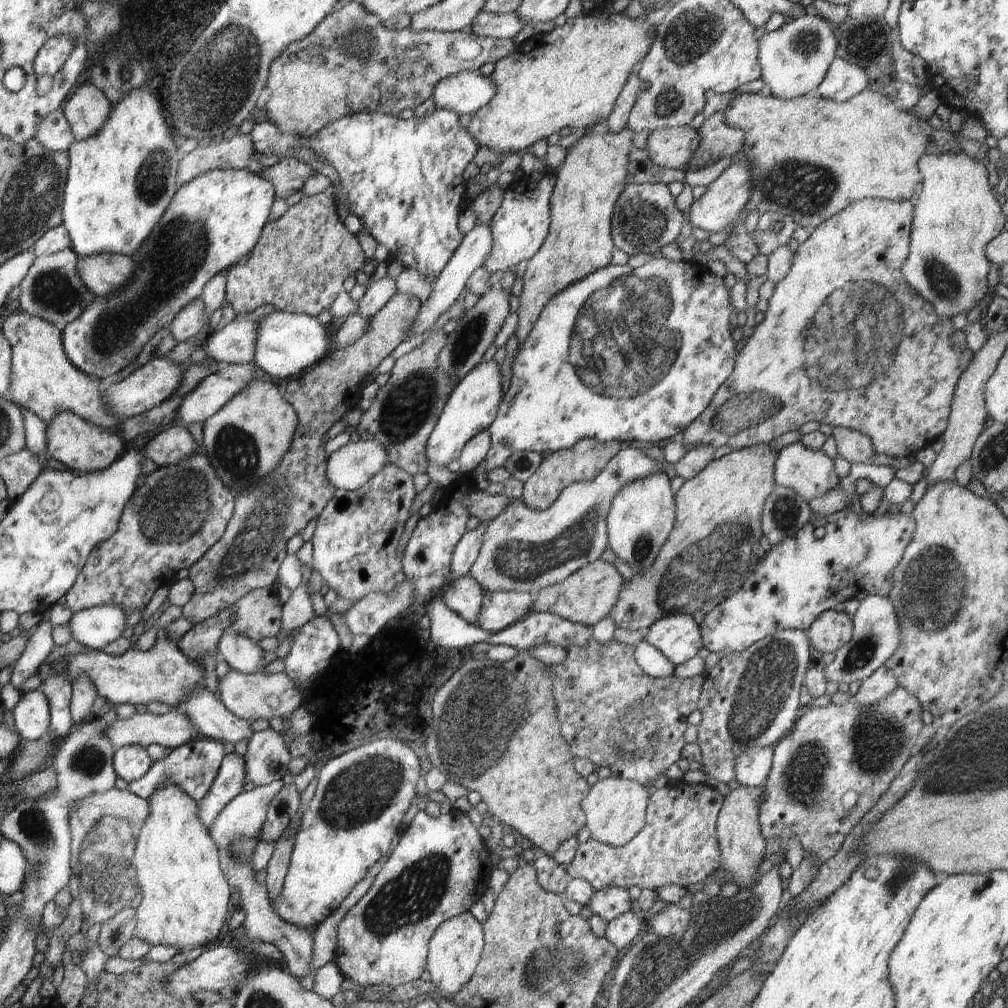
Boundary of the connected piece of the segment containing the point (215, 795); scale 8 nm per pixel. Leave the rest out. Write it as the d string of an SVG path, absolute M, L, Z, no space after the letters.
M236 752L226 754L208 796L198 803L198 818L204 824L204 828L212 828L216 816L224 810L226 804L244 792L246 783L244 755Z

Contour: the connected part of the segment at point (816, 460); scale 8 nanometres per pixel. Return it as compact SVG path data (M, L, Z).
M801 442L788 444L782 451L778 451L776 464L774 464L774 480L778 486L790 488L796 492L804 502L820 498L830 488L838 486L840 479L834 472L834 462L822 449L808 450Z

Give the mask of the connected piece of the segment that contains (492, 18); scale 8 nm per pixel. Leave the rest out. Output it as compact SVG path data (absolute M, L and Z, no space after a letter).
M480 11L467 31L480 38L512 39L524 28L524 25L526 22L520 20L514 12L490 14Z

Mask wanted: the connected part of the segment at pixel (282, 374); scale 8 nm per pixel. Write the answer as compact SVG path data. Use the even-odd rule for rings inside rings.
M273 310L258 320L256 330L257 348L254 350L254 363L260 369L276 378L292 378L296 374L320 362L333 349L330 336L326 334L318 317L307 314Z

